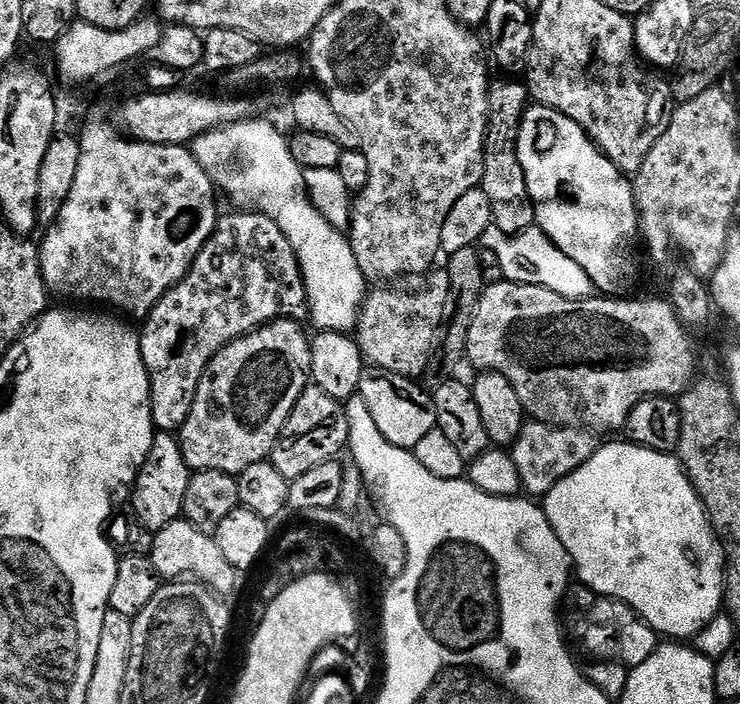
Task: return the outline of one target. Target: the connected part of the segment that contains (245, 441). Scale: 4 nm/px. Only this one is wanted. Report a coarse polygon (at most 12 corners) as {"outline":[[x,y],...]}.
{"outline":[[305,325],[214,354],[178,433],[189,468],[263,464],[310,384]]}

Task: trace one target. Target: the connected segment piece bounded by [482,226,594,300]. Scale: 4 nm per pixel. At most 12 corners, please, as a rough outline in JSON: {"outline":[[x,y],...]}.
{"outline":[[491,227],[504,280],[587,300],[592,279],[539,227]]}

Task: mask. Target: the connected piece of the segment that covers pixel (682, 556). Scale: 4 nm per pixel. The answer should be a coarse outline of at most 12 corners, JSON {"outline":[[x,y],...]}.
{"outline":[[601,443],[543,497],[579,583],[691,641],[724,547],[679,459]]}

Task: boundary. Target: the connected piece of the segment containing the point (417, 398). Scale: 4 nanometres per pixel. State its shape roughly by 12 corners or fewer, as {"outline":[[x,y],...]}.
{"outline":[[365,367],[359,396],[382,438],[415,450],[436,426],[432,392]]}

